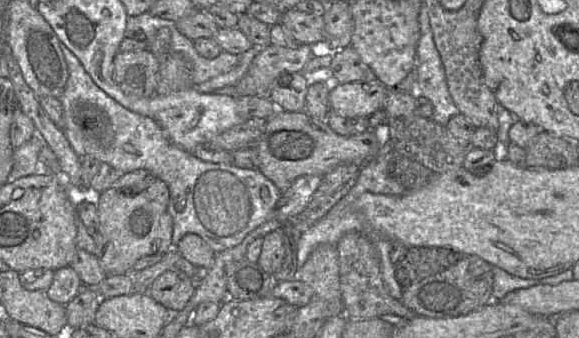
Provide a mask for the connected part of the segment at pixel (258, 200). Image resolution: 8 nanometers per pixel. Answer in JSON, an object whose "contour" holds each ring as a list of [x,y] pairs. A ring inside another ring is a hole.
{"contour":[[[60,42],[60,48],[69,72],[65,90],[59,98],[64,110],[64,135],[81,159],[91,155],[101,163],[111,165],[121,174],[145,169],[166,183],[170,192],[167,211],[173,220],[173,248],[186,234],[197,234],[218,254],[239,245],[251,231],[269,218],[280,200],[282,192],[261,171],[239,168],[234,164],[206,162],[175,145],[155,120],[125,108],[99,88],[86,72],[80,60],[62,42]],[[84,104],[95,105],[108,114],[115,130],[115,139],[111,145],[102,146],[85,134],[83,127],[78,123],[78,108]]]}

